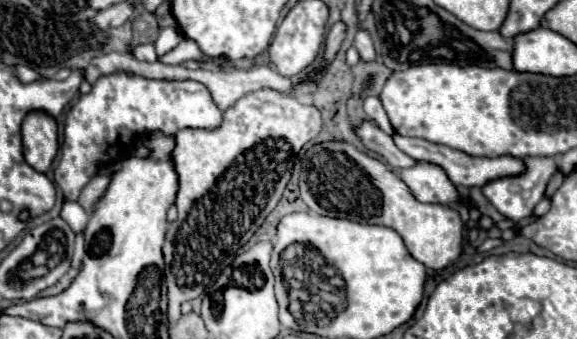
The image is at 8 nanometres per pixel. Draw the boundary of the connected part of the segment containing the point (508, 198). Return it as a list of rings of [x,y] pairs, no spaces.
[[[527,157],[523,159],[527,163],[527,171],[523,175],[513,175],[507,179],[495,179],[495,183],[488,183],[482,187],[484,196],[507,219],[519,221],[523,217],[529,217],[535,209],[535,205],[543,199],[545,187],[551,179],[551,175],[557,171],[553,157]]]

